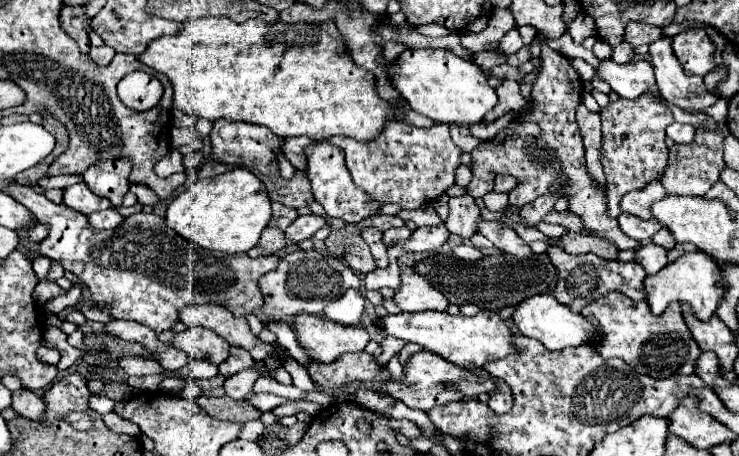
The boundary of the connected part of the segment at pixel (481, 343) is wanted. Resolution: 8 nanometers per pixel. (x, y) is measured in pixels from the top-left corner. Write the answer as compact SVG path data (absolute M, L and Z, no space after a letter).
M482 310L476 316L450 316L448 312L402 312L402 314L390 314L384 320L380 320L380 326L386 330L386 334L396 336L404 342L416 342L426 350L432 350L446 358L452 364L458 364L462 368L484 368L486 362L504 358L508 354L514 354L518 348L514 344L516 332L500 318L498 312Z

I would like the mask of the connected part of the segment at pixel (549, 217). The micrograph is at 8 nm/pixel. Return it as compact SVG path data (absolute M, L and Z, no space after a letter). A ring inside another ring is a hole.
M552 210L552 212L548 212L544 216L544 222L548 222L548 224L560 224L568 232L576 232L576 234L580 234L584 230L584 224L580 224L580 218L574 212L568 212L568 210L566 212Z

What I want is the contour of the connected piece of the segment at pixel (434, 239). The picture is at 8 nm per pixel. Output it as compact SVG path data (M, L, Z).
M444 224L434 228L416 228L408 240L400 240L394 246L404 248L406 252L434 252L448 238L448 228Z

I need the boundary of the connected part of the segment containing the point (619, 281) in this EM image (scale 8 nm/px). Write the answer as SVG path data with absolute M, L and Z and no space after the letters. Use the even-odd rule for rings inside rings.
M550 246L546 250L548 258L552 260L558 282L554 288L554 298L562 304L566 304L572 312L580 314L584 306L590 304L590 300L598 300L600 296L606 296L608 292L622 292L632 300L644 300L644 278L646 272L636 262L618 262L618 260L602 260L594 254L568 254L560 246Z

